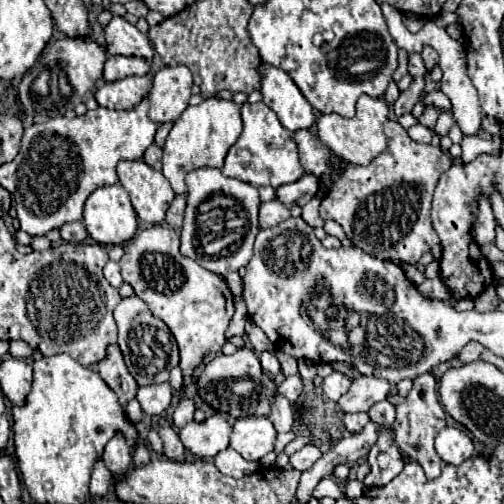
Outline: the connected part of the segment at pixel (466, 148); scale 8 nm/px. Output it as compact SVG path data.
M470 135L470 137L464 137L462 139L462 161L464 163L470 163L474 161L478 155L482 153L494 153L496 147L494 147L494 141L484 137L484 135Z

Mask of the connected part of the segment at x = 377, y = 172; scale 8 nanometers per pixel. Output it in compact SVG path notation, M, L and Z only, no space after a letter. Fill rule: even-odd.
M386 121L384 133L388 147L370 165L362 167L340 161L342 171L330 175L332 185L322 199L320 217L340 223L346 237L364 253L382 261L406 261L414 265L432 245L440 243L432 229L430 207L434 187L440 175L450 169L452 159L440 147L412 141L398 121Z

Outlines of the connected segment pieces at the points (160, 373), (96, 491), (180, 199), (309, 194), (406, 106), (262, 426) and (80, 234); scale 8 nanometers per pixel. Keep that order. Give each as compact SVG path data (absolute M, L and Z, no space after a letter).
M136 295L120 301L120 305L114 309L114 319L118 323L118 345L124 353L128 371L132 373L136 383L140 387L166 383L172 367L178 365L178 345L166 323L156 319L150 313L148 305Z
M100 459L94 465L94 473L92 473L92 481L90 481L90 493L96 497L104 497L108 493L110 485L112 485L112 473L106 469L104 461Z
M176 195L174 201L170 203L168 211L166 211L166 223L168 223L172 229L180 229L180 227L182 227L184 209L186 209L186 197L184 197L184 195Z
M306 173L302 179L278 187L276 189L276 199L280 203L284 203L288 209L292 207L292 203L304 207L316 195L316 191L318 191L318 179L312 177L310 173Z
M414 77L410 89L402 91L400 97L398 97L398 101L394 103L394 113L396 113L396 117L400 117L400 115L404 115L404 113L410 113L412 107L414 107L414 103L422 97L422 93L424 93L424 77Z
M244 417L234 423L230 447L248 461L260 461L274 449L276 429L268 417Z
M82 221L64 225L64 227L60 229L60 233L62 233L62 239L68 241L68 243L82 243L82 241L88 239L88 231L86 231L86 227L84 227Z

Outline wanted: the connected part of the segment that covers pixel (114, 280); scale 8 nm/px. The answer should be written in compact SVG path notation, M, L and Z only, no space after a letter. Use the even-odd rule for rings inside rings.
M108 261L106 267L104 267L104 277L108 279L108 283L112 287L120 287L124 283L122 275L120 275L120 265L116 261Z

